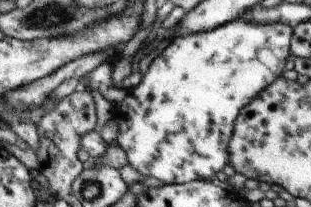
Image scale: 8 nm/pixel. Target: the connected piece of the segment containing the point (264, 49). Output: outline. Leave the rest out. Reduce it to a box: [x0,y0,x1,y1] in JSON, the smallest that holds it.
[112,18,294,184]

